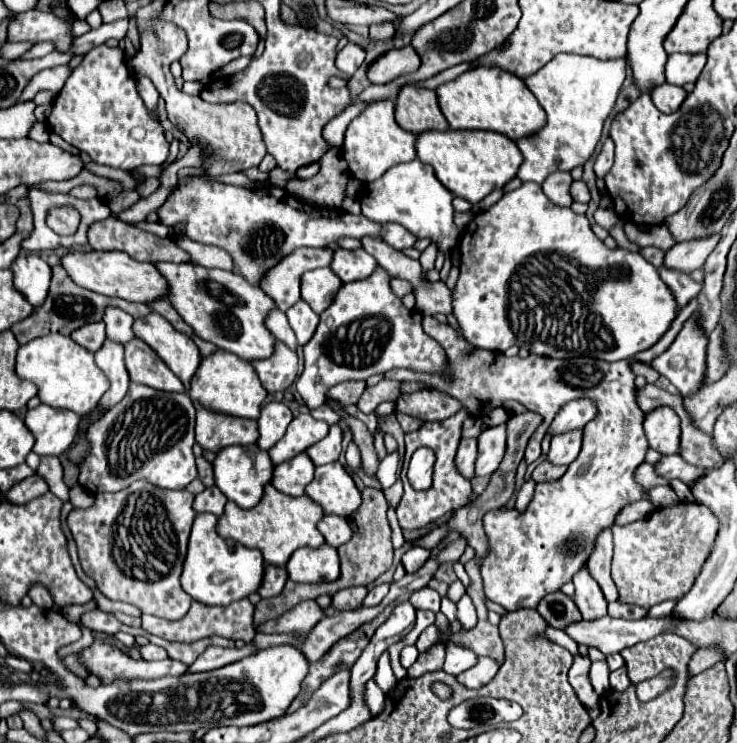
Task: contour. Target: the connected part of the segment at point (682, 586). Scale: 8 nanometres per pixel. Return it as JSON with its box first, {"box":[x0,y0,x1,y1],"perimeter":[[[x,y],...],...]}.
{"box":[611,503,719,607],"perimeter":[[[679,503],[675,507],[655,509],[649,517],[629,523],[613,525],[615,555],[611,575],[619,589],[619,603],[633,603],[639,607],[653,607],[667,599],[679,599],[691,589],[699,575],[703,561],[715,541],[719,521],[711,509],[699,503]]]}

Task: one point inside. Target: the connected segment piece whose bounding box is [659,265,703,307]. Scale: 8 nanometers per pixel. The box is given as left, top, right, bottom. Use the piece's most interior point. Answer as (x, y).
(684, 288)

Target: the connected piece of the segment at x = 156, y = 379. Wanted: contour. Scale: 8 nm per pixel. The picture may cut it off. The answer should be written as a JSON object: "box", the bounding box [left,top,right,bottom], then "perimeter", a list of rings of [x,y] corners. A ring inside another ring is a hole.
{"box":[125,339,183,391],"perimeter":[[[131,339],[125,343],[125,367],[133,383],[147,385],[159,391],[183,391],[183,383],[141,339]]]}

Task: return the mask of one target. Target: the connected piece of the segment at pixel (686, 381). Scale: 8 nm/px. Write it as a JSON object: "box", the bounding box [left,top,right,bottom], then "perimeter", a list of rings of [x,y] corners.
{"box":[651,313,709,395],"perimeter":[[[693,313],[693,317],[685,321],[683,329],[679,331],[679,335],[677,335],[675,341],[671,343],[671,347],[669,347],[665,353],[661,353],[659,357],[655,357],[655,359],[651,361],[651,367],[653,367],[659,375],[667,377],[667,379],[679,389],[679,393],[687,393],[687,395],[697,393],[697,391],[701,389],[701,385],[703,385],[707,341],[709,341],[709,339],[707,339],[707,333],[705,333],[703,327],[701,327],[701,317],[699,317],[699,313]]]}

